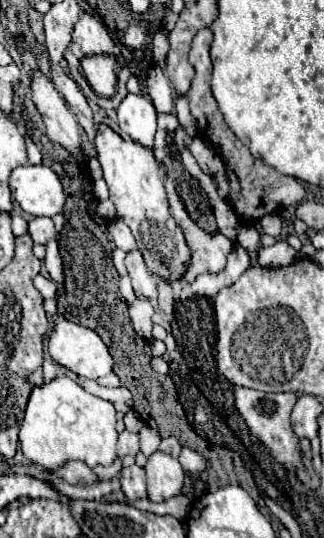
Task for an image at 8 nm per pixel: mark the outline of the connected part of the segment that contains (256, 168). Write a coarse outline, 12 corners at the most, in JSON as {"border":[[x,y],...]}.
{"border":[[199,30],[187,92],[197,136],[225,164],[227,204],[243,226],[299,204],[297,178],[253,158],[217,108]]}

